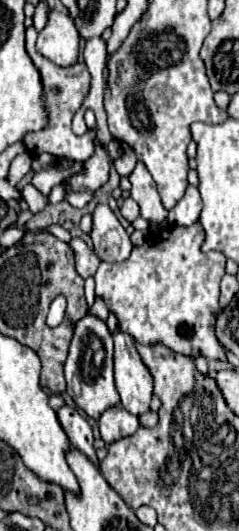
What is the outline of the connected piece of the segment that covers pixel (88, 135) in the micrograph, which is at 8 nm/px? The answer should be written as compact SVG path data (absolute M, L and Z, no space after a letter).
M34 26L26 28L26 50L34 62L34 66L38 68L40 76L42 76L42 86L44 86L44 106L48 112L48 124L46 128L38 130L38 132L28 132L24 136L24 144L28 148L28 152L32 156L38 156L42 152L52 154L56 160L88 160L94 154L94 132L88 130L82 136L76 136L70 128L74 114L80 110L88 90L90 90L90 74L86 70L86 66L82 62L74 64L72 68L60 68L56 64L52 64L50 60L46 60L44 56L40 56L34 48L38 38L38 32Z

